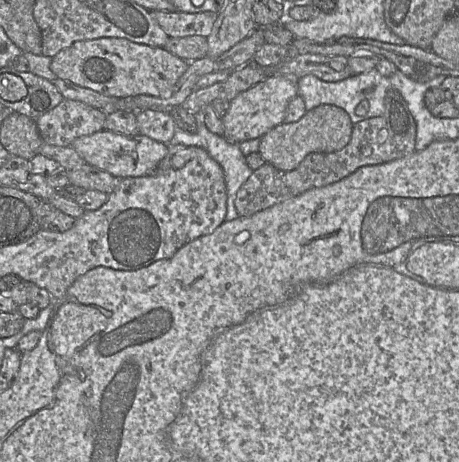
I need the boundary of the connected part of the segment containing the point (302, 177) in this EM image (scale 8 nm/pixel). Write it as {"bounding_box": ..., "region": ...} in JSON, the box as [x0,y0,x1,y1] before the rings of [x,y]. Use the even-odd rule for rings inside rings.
{"bounding_box":[234,89,416,216],"region":[[[389,89],[384,104],[385,112],[382,116],[368,118],[353,125],[351,139],[341,150],[310,154],[292,171],[279,170],[268,163],[254,170],[239,188],[234,201],[239,216],[252,216],[313,188],[338,182],[361,167],[387,163],[414,153],[416,122],[407,102],[397,89]]]}

